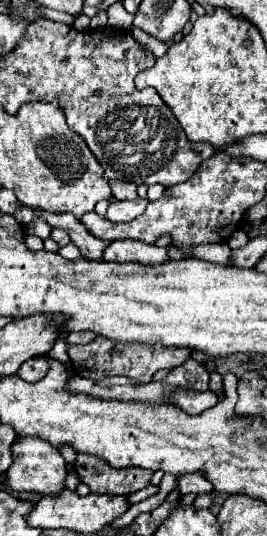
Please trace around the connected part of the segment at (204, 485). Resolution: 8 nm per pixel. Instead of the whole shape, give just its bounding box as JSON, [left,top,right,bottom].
[177,473,213,495]

